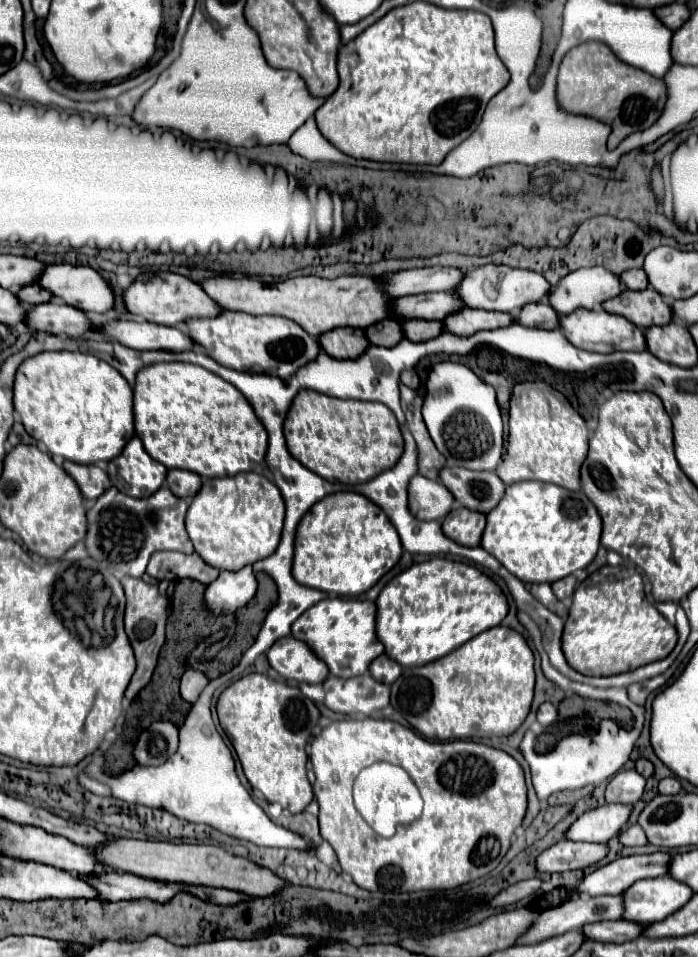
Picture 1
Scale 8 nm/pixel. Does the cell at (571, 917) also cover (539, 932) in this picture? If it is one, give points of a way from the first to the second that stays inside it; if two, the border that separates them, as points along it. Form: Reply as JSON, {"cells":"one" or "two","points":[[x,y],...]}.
{"cells":"one","points":[[556,920]]}

